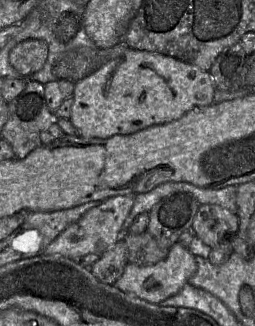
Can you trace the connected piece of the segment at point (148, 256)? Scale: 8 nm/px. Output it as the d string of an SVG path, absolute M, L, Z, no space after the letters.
M147 231L141 234L126 233L124 241L128 247L128 262L139 266L156 264L164 260L169 249L162 248Z

